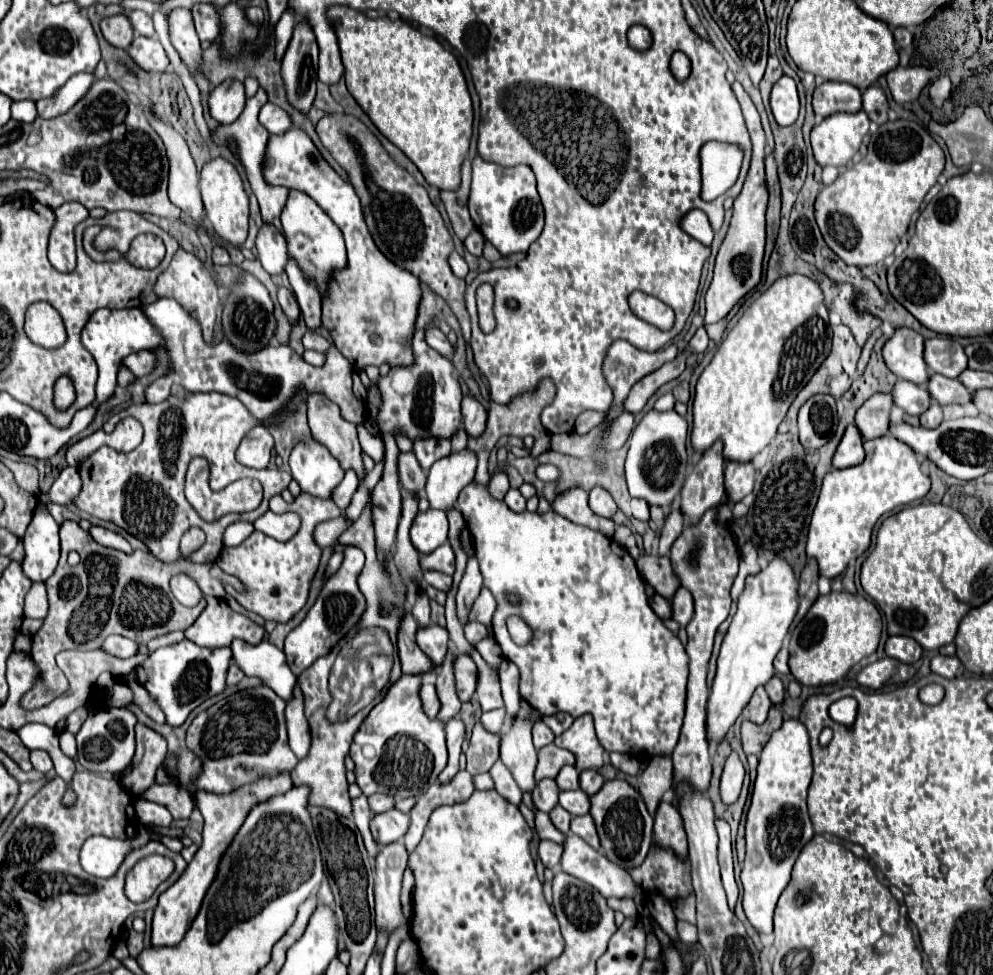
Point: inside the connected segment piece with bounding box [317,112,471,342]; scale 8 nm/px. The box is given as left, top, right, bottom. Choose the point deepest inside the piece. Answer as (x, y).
(405, 225)

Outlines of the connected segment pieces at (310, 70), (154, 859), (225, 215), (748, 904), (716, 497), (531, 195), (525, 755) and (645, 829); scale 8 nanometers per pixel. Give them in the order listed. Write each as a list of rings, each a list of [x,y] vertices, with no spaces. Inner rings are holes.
[[[297,20],[293,38],[283,56],[281,74],[287,90],[287,100],[301,112],[309,112],[315,98],[317,54],[319,48],[309,20]]]
[[[151,854],[141,858],[125,876],[125,896],[131,902],[145,902],[153,896],[157,886],[165,882],[175,870],[171,858]]]
[[[217,156],[203,166],[199,184],[201,184],[201,198],[203,198],[203,206],[205,206],[209,224],[215,228],[215,232],[223,240],[227,240],[233,246],[241,246],[247,238],[249,198],[247,198],[247,192],[245,192],[245,186],[243,186],[243,180],[237,168],[229,160]]]
[[[785,720],[783,726],[771,734],[769,742],[765,744],[765,748],[759,756],[755,790],[753,790],[751,806],[747,812],[747,834],[745,834],[747,856],[745,856],[745,866],[741,872],[743,910],[759,934],[771,934],[773,932],[773,910],[775,910],[777,898],[791,878],[791,868],[795,864],[795,858],[799,856],[801,848],[815,834],[811,820],[807,816],[807,788],[811,784],[811,774],[813,774],[813,766],[811,766],[807,728],[799,720]]]
[[[715,442],[693,466],[693,472],[689,474],[681,490],[679,510],[691,526],[697,524],[709,508],[715,508],[719,502],[723,502],[725,460],[721,456],[721,450],[723,444]]]
[[[477,156],[473,160],[469,212],[475,226],[503,256],[527,252],[543,230],[543,206],[537,194],[533,170],[529,166],[503,168]]]
[[[515,718],[509,732],[501,738],[501,760],[511,770],[517,786],[523,792],[533,792],[537,786],[537,750],[531,742],[533,718]]]
[[[609,780],[603,784],[601,792],[591,796],[591,804],[591,816],[601,836],[601,848],[605,850],[609,860],[619,864],[621,868],[641,864],[651,846],[653,818],[649,816],[639,790],[635,790],[627,780]]]

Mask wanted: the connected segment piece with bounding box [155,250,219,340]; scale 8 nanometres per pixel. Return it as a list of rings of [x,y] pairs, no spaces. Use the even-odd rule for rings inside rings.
[[[177,250],[169,268],[157,278],[155,282],[155,292],[159,296],[165,298],[173,298],[177,300],[185,310],[193,312],[193,316],[197,316],[197,320],[203,326],[203,338],[211,340],[213,336],[213,326],[215,326],[215,312],[219,308],[219,296],[217,296],[217,284],[211,276],[211,272],[205,268],[205,264],[187,250]]]

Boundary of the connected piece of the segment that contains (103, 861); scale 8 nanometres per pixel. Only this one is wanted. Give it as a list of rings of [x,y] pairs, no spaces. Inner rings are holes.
[[[145,828],[137,832],[135,840],[115,840],[105,836],[93,836],[88,838],[81,848],[80,864],[89,875],[109,878],[117,872],[125,854],[131,848],[139,848],[141,844],[147,844],[147,842],[149,842],[149,836]]]

